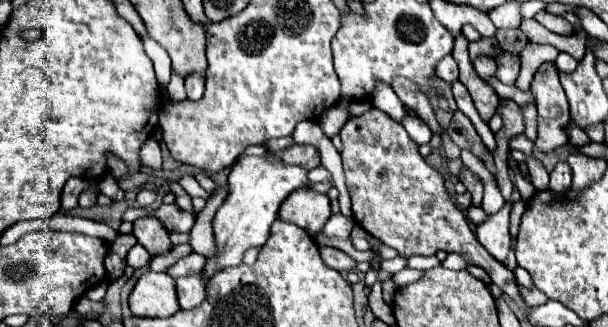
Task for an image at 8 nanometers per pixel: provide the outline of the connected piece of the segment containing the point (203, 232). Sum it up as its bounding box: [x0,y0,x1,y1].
[189,187,227,257]

